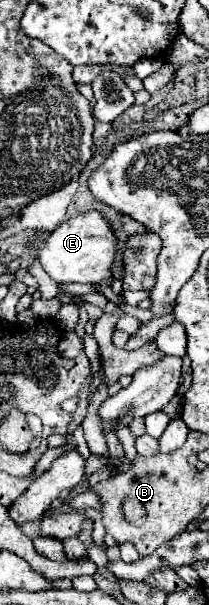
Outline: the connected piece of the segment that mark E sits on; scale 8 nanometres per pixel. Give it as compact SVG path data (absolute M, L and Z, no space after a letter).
M82 212L62 222L48 238L46 246L40 250L38 258L42 268L56 282L82 282L82 284L100 284L112 276L116 262L116 234L110 220L98 212Z

